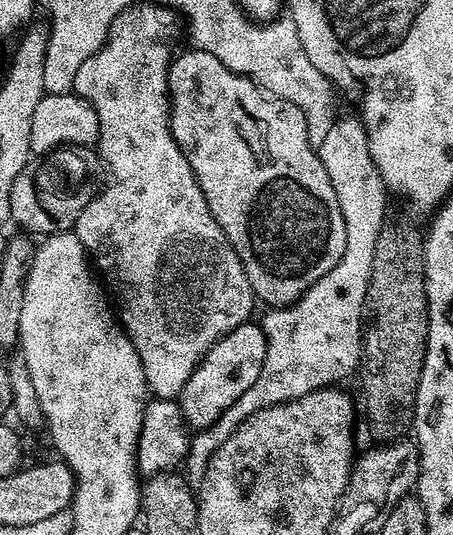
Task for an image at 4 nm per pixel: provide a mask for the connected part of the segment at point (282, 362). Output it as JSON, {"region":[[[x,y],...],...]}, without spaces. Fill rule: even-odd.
{"region":[[[355,115],[343,116],[330,126],[318,151],[322,166],[326,166],[326,174],[330,174],[338,206],[342,206],[342,218],[346,222],[346,250],[342,258],[338,258],[338,266],[322,274],[322,278],[301,294],[295,304],[265,311],[262,327],[266,334],[266,358],[254,386],[250,386],[250,390],[246,390],[246,394],[242,394],[242,398],[238,398],[238,402],[222,414],[222,418],[209,428],[199,429],[189,439],[186,479],[193,486],[203,482],[212,455],[240,423],[250,418],[250,414],[335,385],[340,376],[340,352],[361,351],[364,299],[374,248],[386,219],[390,196],[378,174],[378,166],[374,166],[374,158],[370,158],[364,121]]]}

